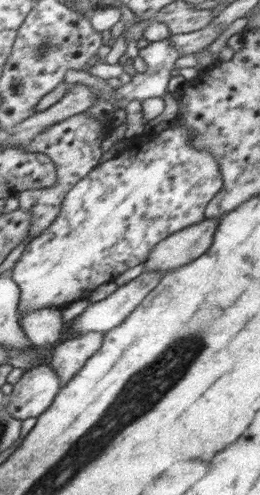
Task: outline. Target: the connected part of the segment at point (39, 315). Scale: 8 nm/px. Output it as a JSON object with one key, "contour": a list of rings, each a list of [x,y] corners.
{"contour":[[[57,307],[38,308],[21,315],[18,324],[34,346],[45,346],[55,342],[65,325],[61,321],[61,309]]]}

